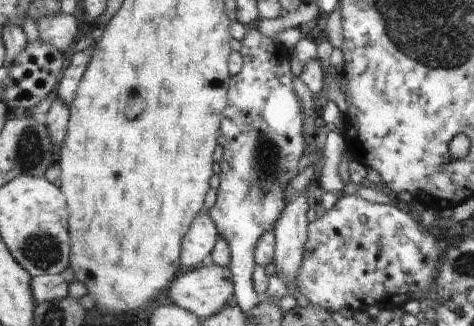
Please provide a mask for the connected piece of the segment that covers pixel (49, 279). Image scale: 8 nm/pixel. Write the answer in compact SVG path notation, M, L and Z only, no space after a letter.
M69 267L61 274L31 277L31 297L35 305L65 299L69 283L75 281L75 273Z

